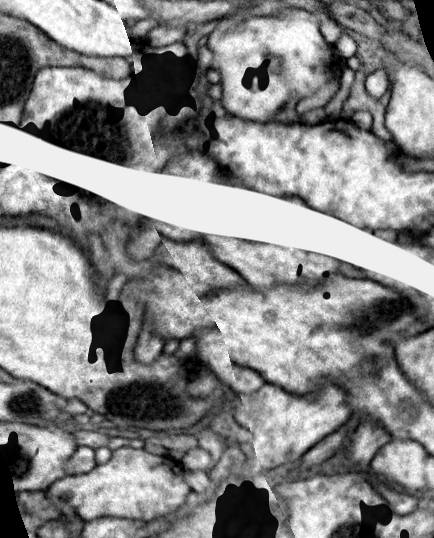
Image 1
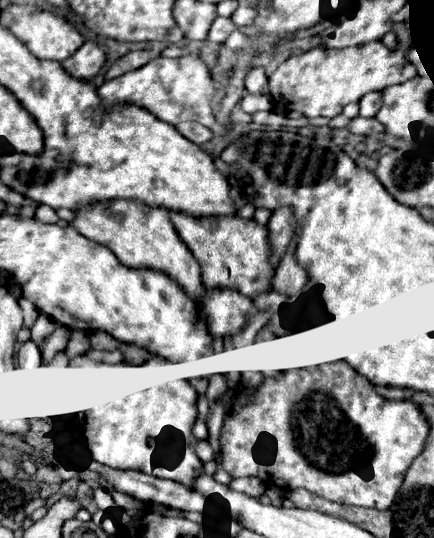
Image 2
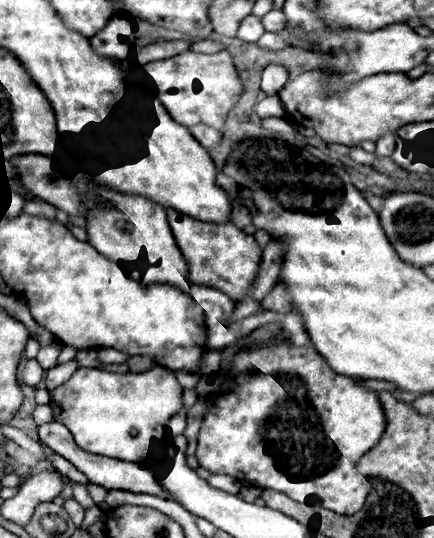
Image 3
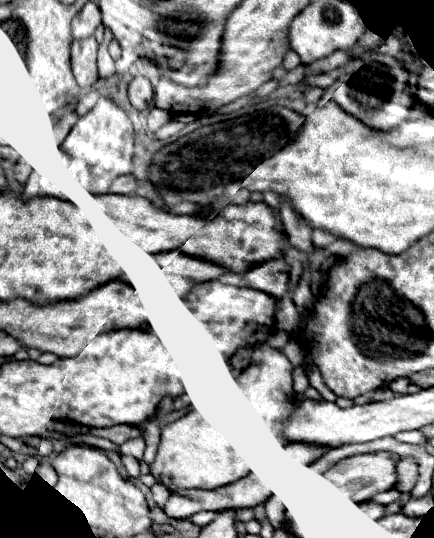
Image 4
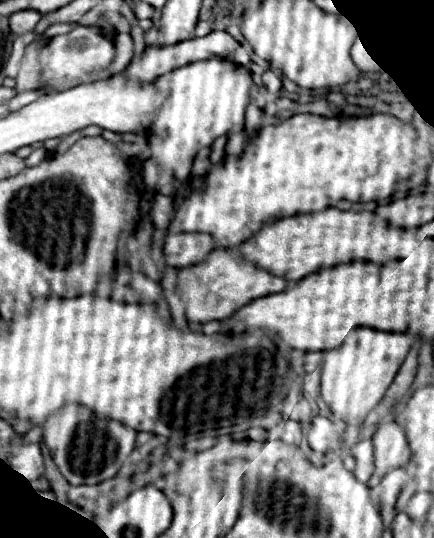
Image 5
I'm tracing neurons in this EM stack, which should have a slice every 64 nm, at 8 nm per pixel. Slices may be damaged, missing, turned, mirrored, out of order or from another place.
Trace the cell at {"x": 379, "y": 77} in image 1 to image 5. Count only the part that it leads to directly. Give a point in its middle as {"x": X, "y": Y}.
{"x": 270, "y": 83}

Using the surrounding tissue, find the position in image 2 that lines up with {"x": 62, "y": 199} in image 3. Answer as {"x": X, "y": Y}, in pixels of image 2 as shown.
{"x": 39, "y": 193}

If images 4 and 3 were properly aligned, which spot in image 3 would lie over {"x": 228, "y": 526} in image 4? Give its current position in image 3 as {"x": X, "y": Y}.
{"x": 65, "y": 482}

